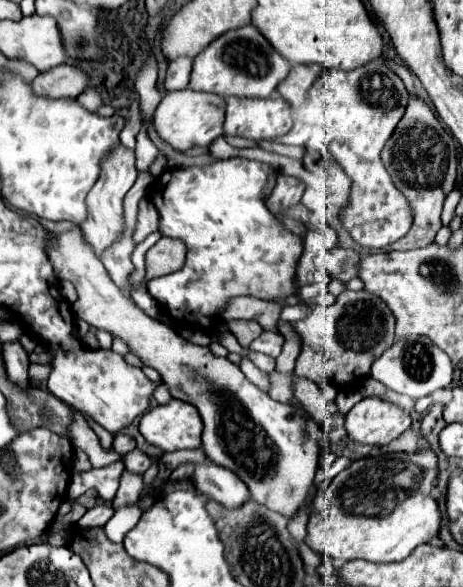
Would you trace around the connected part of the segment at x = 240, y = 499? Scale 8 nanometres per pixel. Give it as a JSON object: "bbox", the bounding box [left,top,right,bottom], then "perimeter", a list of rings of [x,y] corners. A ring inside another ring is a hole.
{"bbox":[193,461,251,509],"perimeter":[[[209,461],[197,465],[193,483],[199,487],[199,491],[209,491],[209,495],[227,509],[239,509],[251,499],[247,485],[233,471]]]}

